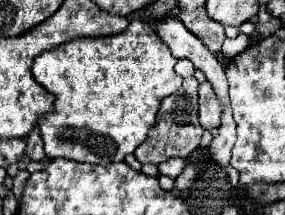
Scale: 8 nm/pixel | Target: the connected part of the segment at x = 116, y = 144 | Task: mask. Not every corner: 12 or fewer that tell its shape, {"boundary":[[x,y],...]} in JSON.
{"boundary":[[144,20],[40,54],[46,156],[122,162],[182,86]]}

